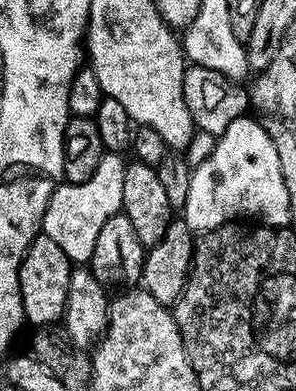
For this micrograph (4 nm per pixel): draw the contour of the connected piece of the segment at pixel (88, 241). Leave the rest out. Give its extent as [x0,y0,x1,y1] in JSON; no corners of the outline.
[42,152,126,264]

